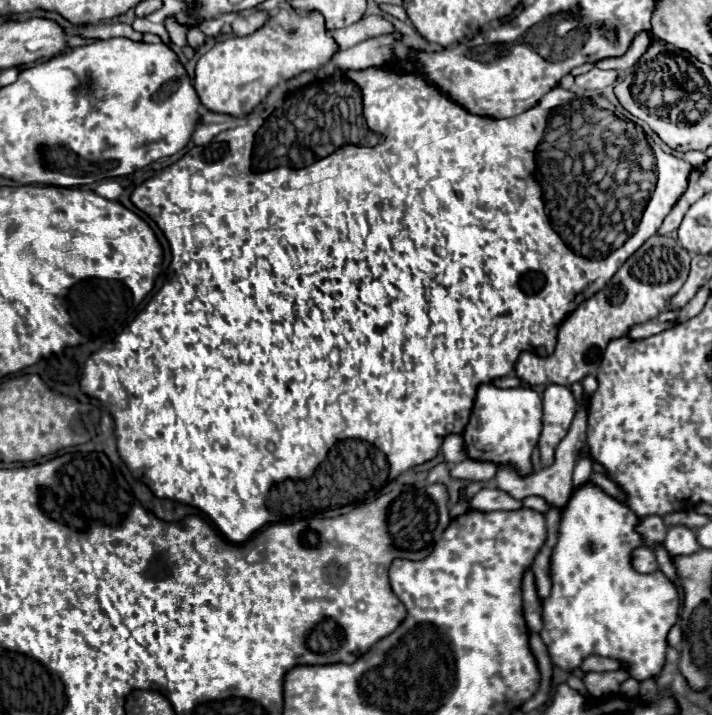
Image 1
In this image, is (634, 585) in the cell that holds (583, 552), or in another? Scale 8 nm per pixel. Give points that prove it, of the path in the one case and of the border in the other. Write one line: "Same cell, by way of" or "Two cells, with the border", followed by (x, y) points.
Same cell, by way of (607, 569)

